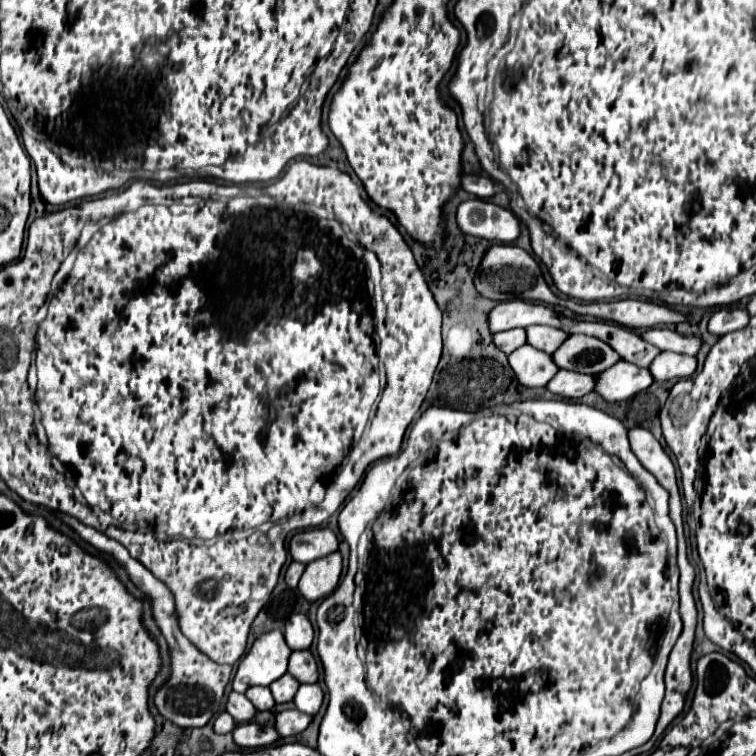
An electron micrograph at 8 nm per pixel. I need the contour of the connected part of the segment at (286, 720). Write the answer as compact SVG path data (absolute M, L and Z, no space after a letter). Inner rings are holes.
M298 709L292 711L282 711L276 717L276 729L282 737L290 737L290 735L298 735L302 733L308 725L312 723L312 717L306 713L300 713Z

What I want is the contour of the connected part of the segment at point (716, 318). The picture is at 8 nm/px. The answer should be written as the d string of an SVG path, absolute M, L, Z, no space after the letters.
M718 309L708 323L708 331L714 335L726 335L746 327L750 315L746 309Z

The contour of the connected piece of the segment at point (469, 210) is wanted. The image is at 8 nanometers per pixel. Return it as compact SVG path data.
M484 199L462 203L456 217L464 233L490 241L514 243L522 233L522 223L510 209Z

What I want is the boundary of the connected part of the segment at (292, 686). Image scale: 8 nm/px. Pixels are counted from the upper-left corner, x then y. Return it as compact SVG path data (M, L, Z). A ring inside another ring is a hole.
M286 673L284 677L280 677L280 681L274 681L270 685L270 691L272 691L276 703L288 703L294 699L298 687L300 687L300 683L290 673Z

